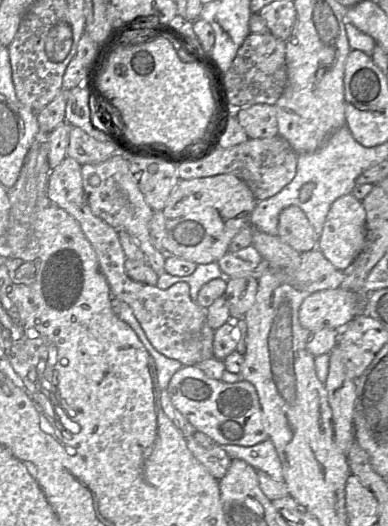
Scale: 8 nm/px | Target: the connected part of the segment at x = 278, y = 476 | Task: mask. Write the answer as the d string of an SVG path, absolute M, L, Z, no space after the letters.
M270 440L254 446L219 445L231 459L241 459L256 471L267 473L273 480L284 482L281 462L274 444Z

